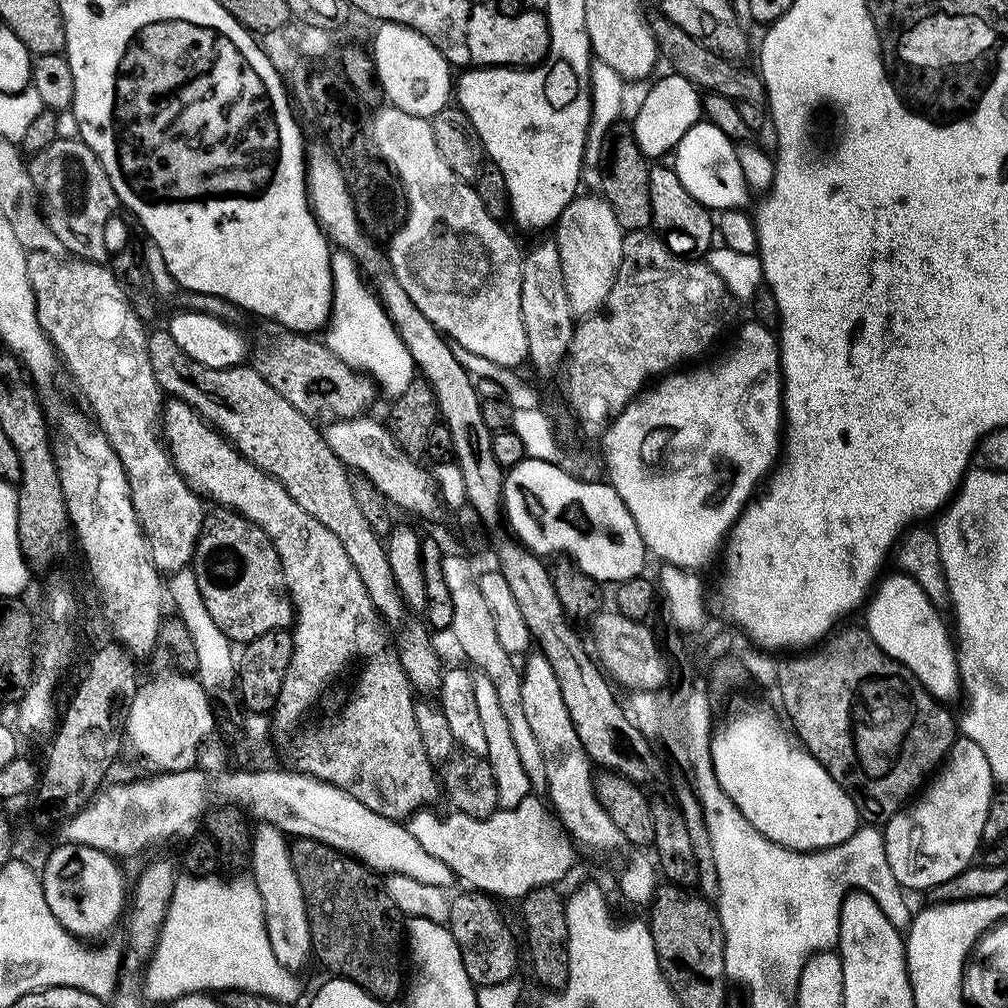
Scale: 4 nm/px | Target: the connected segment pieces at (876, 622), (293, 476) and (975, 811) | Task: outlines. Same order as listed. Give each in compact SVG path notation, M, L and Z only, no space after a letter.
M903 574L895 575L885 575L875 585L867 601L868 633L887 656L906 665L934 699L949 702L948 700L962 692L960 664L956 660L957 649L954 647L949 625L948 628L944 625L944 620L940 617L943 615L930 602L930 598L926 598L922 586L918 586L914 578Z
M166 330L153 331L149 335L148 353L150 370L154 370L161 393L189 404L251 464L282 482L286 494L290 494L306 514L318 518L318 522L322 522L322 526L326 526L326 530L346 546L346 554L350 554L350 562L354 562L354 570L358 570L358 578L362 578L362 586L366 586L366 594L370 594L370 602L374 602L381 617L402 619L406 605L390 570L388 549L358 510L349 469L336 457L334 450L330 450L323 431L294 410L294 406L290 406L290 402L286 402L286 398L266 382L266 378L258 375L255 367L202 366L202 362L194 362L194 358L190 358L190 354L186 354L186 350L182 350Z
M962 734L957 735L942 767L931 777L930 783L919 793L918 798L895 812L888 823L883 825L886 858L901 888L931 890L934 886L946 882L946 878L954 878L954 874L969 867L977 859L976 847L981 847L984 838L982 826L986 826L986 814L990 810L993 795L994 781L990 762L986 762L986 754L982 754L978 742Z

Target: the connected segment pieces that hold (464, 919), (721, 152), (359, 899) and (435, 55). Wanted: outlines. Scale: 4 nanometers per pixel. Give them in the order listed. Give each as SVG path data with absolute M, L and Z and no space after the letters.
M464 890L461 896L451 897L450 918L448 929L454 934L454 942L458 942L458 950L462 954L462 966L466 966L466 974L473 985L507 984L513 979L516 972L516 940L508 929L502 913L496 909L497 901L493 897L475 890Z
M711 122L695 124L682 135L674 149L674 167L682 186L694 194L709 210L740 208L748 200L750 189L746 185L741 166L736 157L737 145Z
M296 838L290 845L294 872L305 896L315 963L320 963L333 977L354 982L376 1000L399 1001L406 988L406 920L384 891L377 873L360 860L317 840Z
M386 23L377 28L380 29L370 43L370 51L387 103L398 110L406 110L406 114L425 118L437 116L443 108L449 107L454 96L454 72L448 59L413 28Z

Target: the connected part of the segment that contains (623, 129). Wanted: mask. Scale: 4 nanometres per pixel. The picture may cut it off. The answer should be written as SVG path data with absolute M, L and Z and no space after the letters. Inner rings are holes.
M617 122L612 125L602 142L601 158L598 167L600 188L604 201L614 210L618 226L625 233L643 232L652 228L652 211L650 210L650 160L644 156L635 141L635 130L631 123Z

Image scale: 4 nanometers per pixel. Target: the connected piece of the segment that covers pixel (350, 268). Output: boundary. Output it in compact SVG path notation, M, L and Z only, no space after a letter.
M336 250L332 254L332 315L326 325L326 343L342 362L356 371L371 376L377 389L388 398L400 396L417 375L410 350L402 342L386 310L377 300L375 291L366 283L360 268L350 254Z

